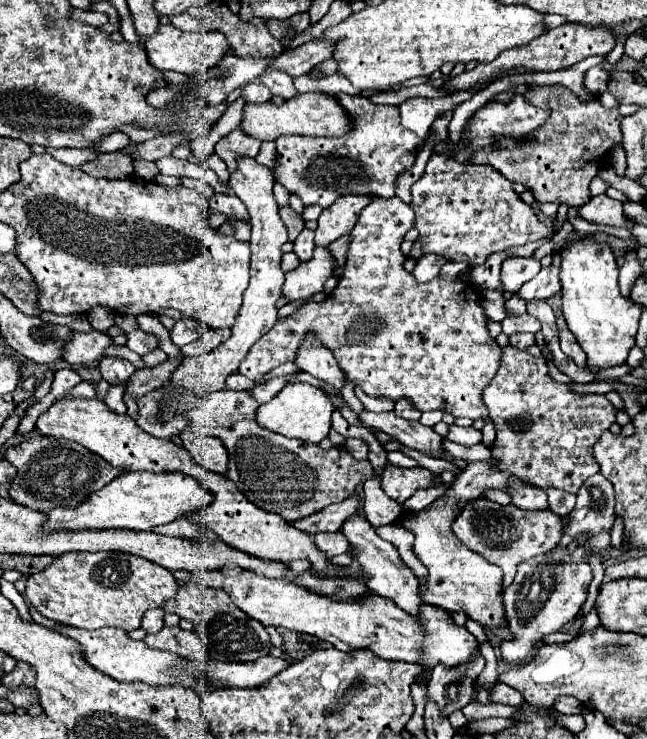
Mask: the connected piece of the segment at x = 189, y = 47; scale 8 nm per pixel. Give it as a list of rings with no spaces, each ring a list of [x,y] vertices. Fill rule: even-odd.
[[[169,22],[159,24],[155,34],[143,36],[141,44],[147,52],[151,66],[155,66],[157,70],[175,70],[175,72],[181,72],[187,76],[195,74],[195,72],[203,72],[203,70],[219,64],[219,60],[227,52],[231,52],[231,46],[227,44],[227,38],[221,32],[183,32]]]

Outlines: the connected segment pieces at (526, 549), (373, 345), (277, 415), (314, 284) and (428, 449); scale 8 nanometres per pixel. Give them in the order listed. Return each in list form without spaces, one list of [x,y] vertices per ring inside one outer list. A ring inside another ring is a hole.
[[[483,496],[469,502],[453,524],[453,532],[467,548],[475,550],[485,560],[489,560],[491,564],[497,564],[503,570],[503,590],[513,582],[517,566],[521,562],[537,554],[545,554],[559,544],[561,540],[559,528],[563,528],[563,518],[555,514],[551,508],[519,510],[513,504],[501,506]]]
[[[373,198],[369,206],[363,208],[351,232],[353,242],[347,252],[343,274],[351,278],[339,278],[337,288],[323,302],[307,302],[295,314],[277,320],[277,324],[251,346],[237,372],[251,380],[263,378],[275,366],[293,362],[301,342],[313,332],[315,338],[333,352],[349,380],[369,396],[387,396],[391,400],[409,398],[421,412],[447,410],[453,416],[467,416],[471,420],[487,418],[489,412],[483,404],[481,392],[499,368],[501,348],[485,328],[485,314],[479,306],[481,292],[475,284],[457,278],[455,294],[455,280],[445,282],[435,278],[419,284],[409,272],[405,272],[405,256],[399,246],[405,232],[413,228],[413,222],[415,212],[401,198]]]
[[[295,382],[295,384],[287,384],[283,388],[283,392],[279,392],[267,404],[259,406],[257,424],[267,430],[273,430],[277,434],[283,434],[287,438],[297,438],[297,440],[319,444],[329,434],[331,414],[333,414],[333,404],[329,402],[327,394],[321,388],[315,388],[315,386],[303,384],[303,382]]]
[[[317,246],[309,262],[301,262],[295,270],[285,274],[283,296],[291,300],[305,300],[323,292],[323,284],[333,276],[337,260],[327,246]]]
[[[369,410],[359,414],[363,426],[379,428],[387,432],[389,436],[397,438],[401,444],[415,448],[427,456],[433,458],[443,458],[447,452],[443,448],[443,438],[429,426],[423,426],[419,420],[409,422],[403,418],[397,418],[393,412],[383,412],[383,414],[373,414]]]

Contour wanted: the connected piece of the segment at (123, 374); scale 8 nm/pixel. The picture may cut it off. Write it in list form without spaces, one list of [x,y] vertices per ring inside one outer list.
[[[103,358],[99,362],[99,370],[103,380],[107,380],[111,386],[119,386],[129,380],[129,376],[135,372],[135,366],[123,358]]]

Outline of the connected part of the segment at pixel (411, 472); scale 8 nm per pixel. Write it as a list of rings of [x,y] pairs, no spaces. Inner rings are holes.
[[[387,464],[381,478],[381,488],[395,502],[403,504],[419,490],[419,484],[435,484],[435,478],[437,478],[435,474],[431,474],[427,468],[421,468],[421,466],[397,468]]]

